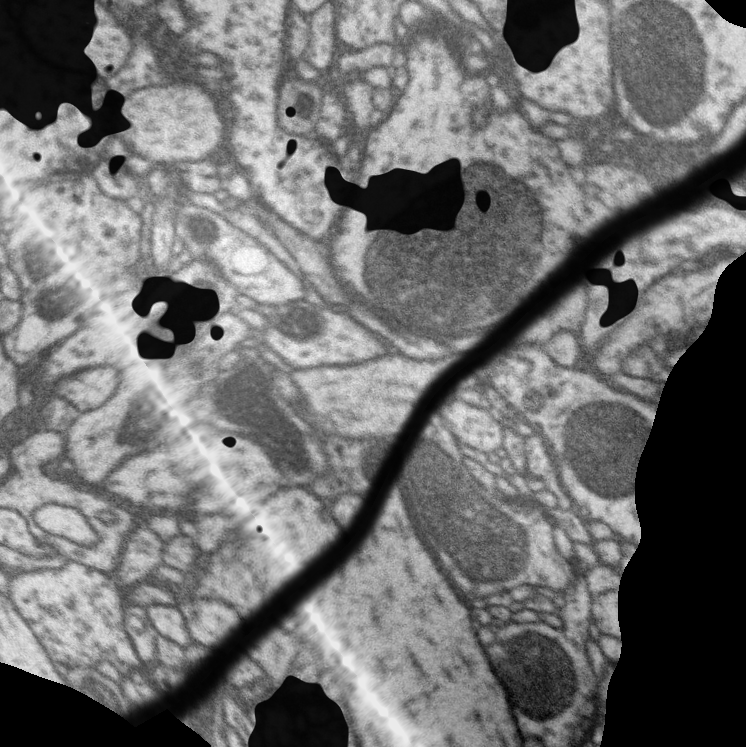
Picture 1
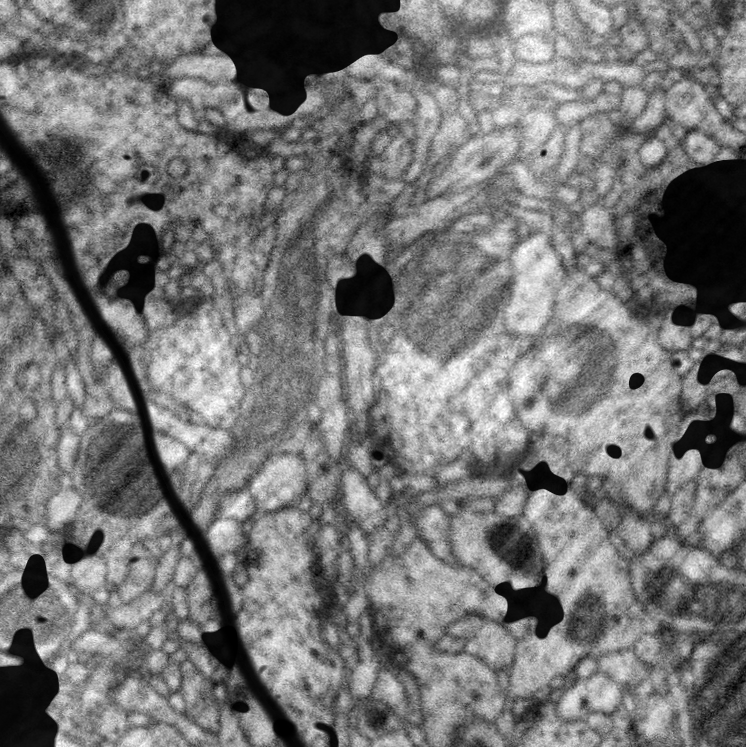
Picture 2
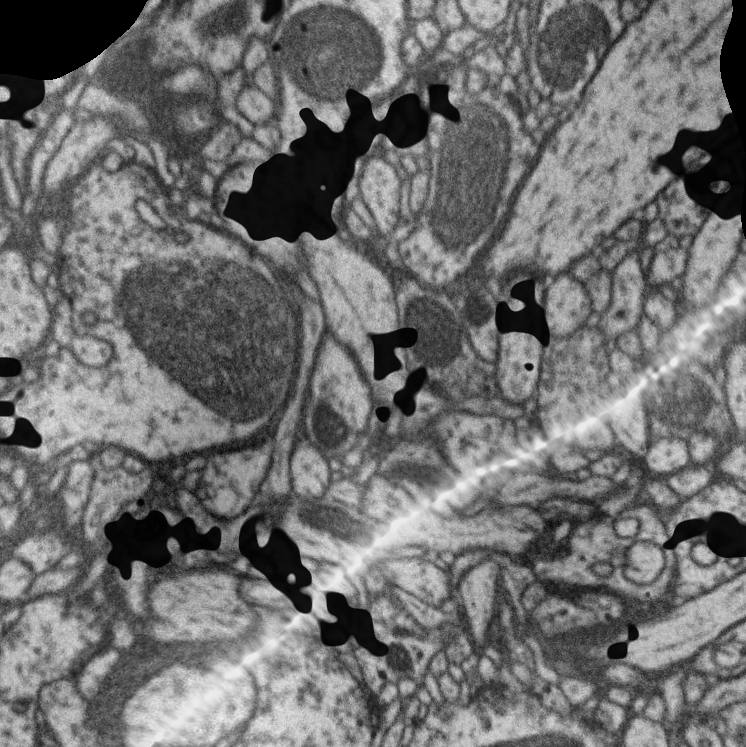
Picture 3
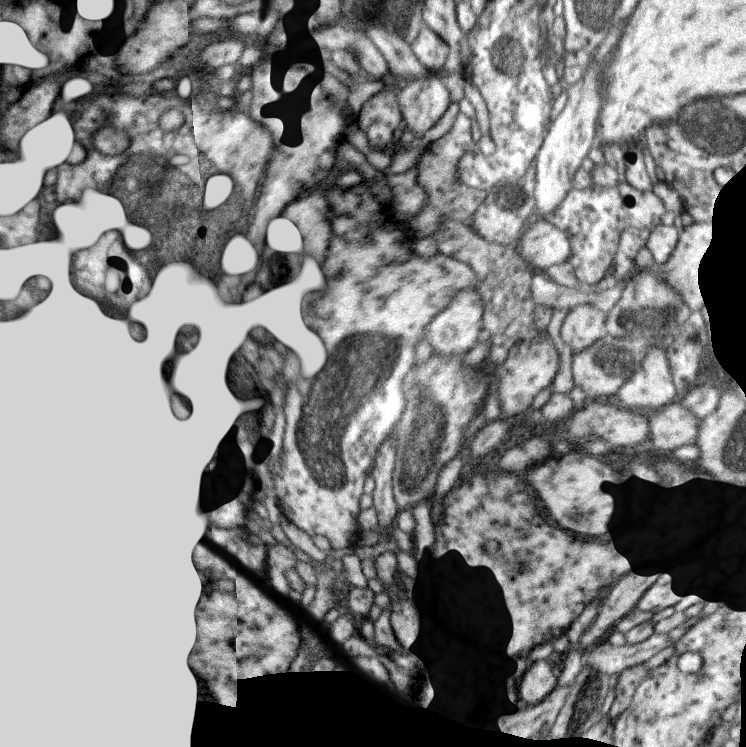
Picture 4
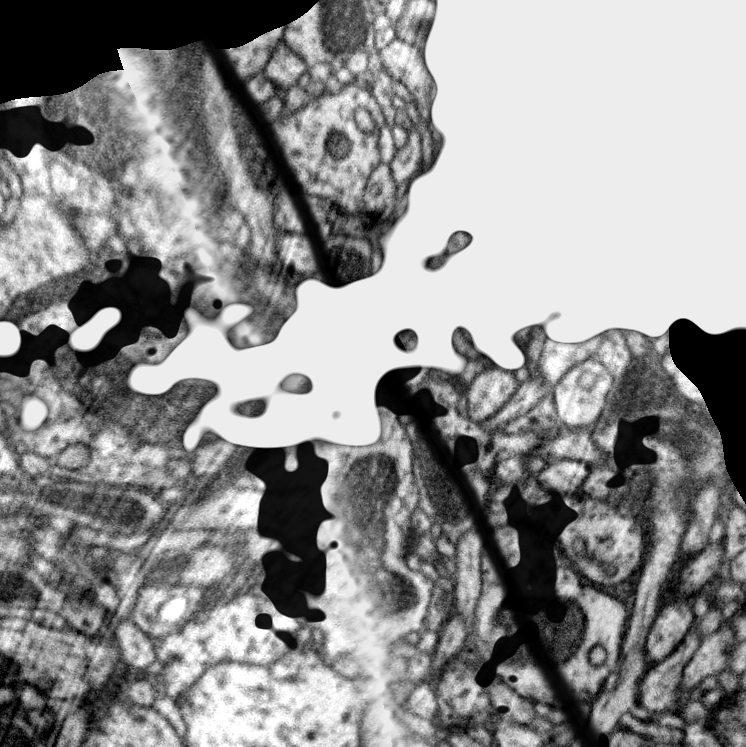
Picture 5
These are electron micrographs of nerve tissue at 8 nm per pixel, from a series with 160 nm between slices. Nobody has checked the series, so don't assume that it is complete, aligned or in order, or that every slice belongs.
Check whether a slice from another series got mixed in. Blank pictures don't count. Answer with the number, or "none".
2

